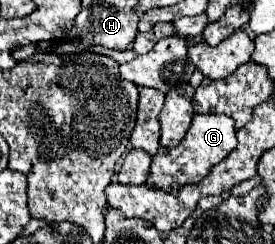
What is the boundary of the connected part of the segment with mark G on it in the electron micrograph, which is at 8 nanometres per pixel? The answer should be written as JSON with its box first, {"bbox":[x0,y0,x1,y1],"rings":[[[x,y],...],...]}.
{"bbox":[146,114,236,194],"rings":[[[194,114],[192,126],[184,140],[176,148],[160,148],[156,156],[152,158],[152,172],[146,184],[150,188],[164,190],[168,194],[176,194],[182,186],[186,184],[196,184],[200,182],[214,164],[224,160],[232,150],[236,148],[236,130],[234,130],[234,120],[224,116],[224,114]]]}

